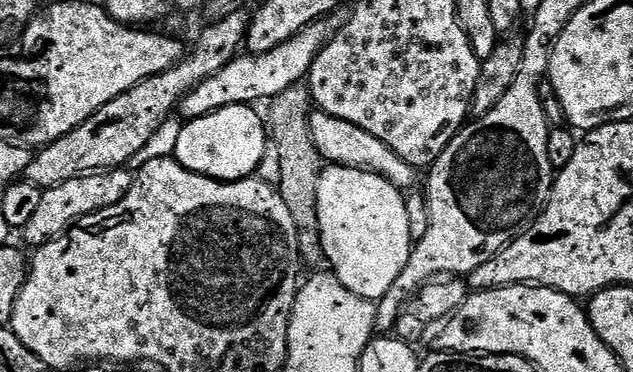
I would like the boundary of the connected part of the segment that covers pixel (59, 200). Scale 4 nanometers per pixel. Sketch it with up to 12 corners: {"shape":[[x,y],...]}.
{"shape":[[97,170],[45,190],[22,227],[45,246],[80,219],[118,204],[133,171]]}

